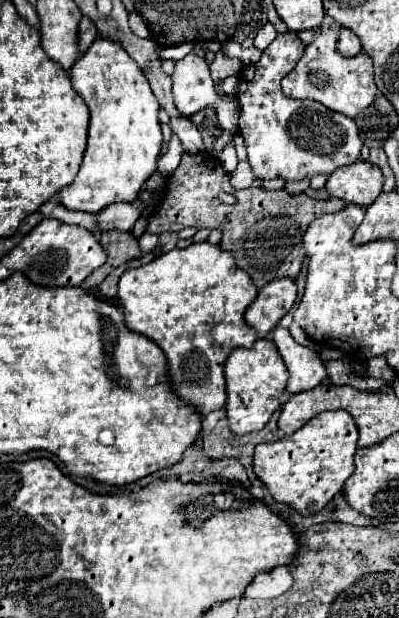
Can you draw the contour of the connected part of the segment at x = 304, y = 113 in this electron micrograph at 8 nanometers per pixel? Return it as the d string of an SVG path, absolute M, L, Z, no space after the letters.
M296 32L278 34L276 40L262 52L262 58L243 71L238 88L238 132L244 138L252 172L260 180L310 180L316 174L332 174L336 168L360 158L362 140L352 118L332 112L320 102L294 100L282 94L280 80L296 66L304 50L306 44Z

